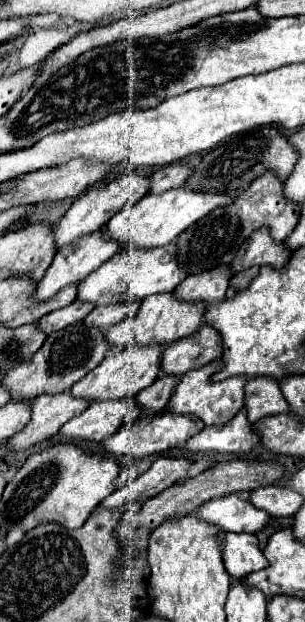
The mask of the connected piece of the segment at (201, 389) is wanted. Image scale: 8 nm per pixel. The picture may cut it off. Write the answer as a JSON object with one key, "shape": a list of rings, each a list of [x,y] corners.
{"shape":[[[209,363],[201,369],[189,371],[185,377],[179,379],[179,383],[173,389],[173,395],[169,399],[169,411],[177,413],[177,415],[189,415],[195,417],[199,421],[205,423],[205,427],[213,427],[213,425],[225,425],[229,419],[233,419],[233,415],[239,413],[239,409],[243,407],[243,387],[245,387],[245,379],[243,377],[233,377],[233,379],[225,379],[221,383],[211,383],[211,375],[217,371],[219,363]]]}

